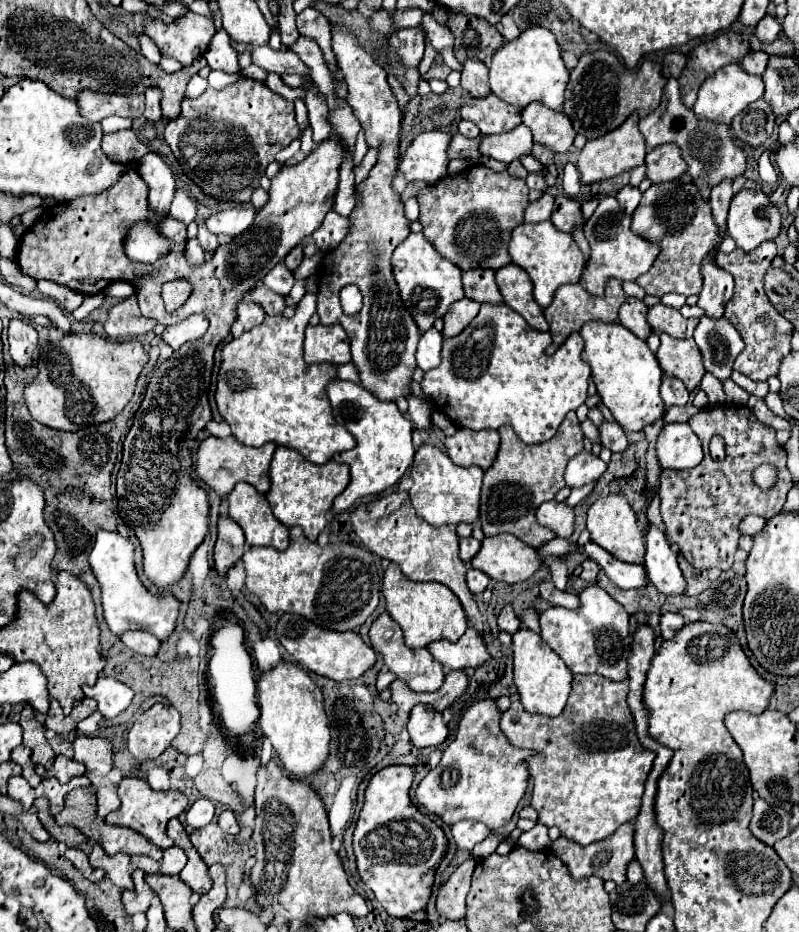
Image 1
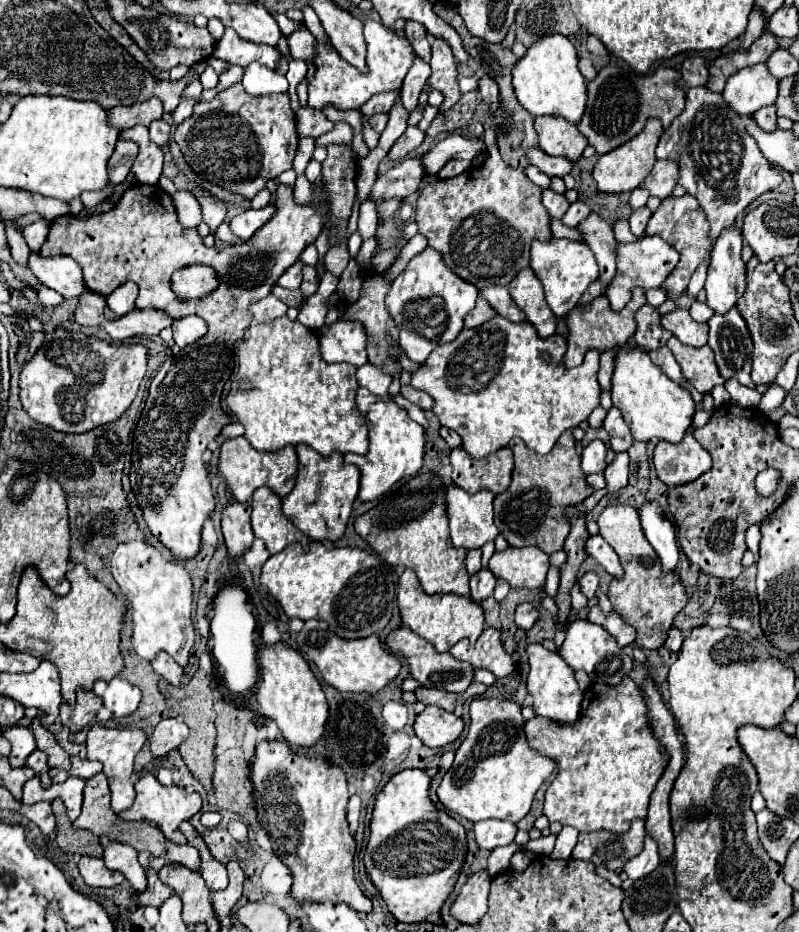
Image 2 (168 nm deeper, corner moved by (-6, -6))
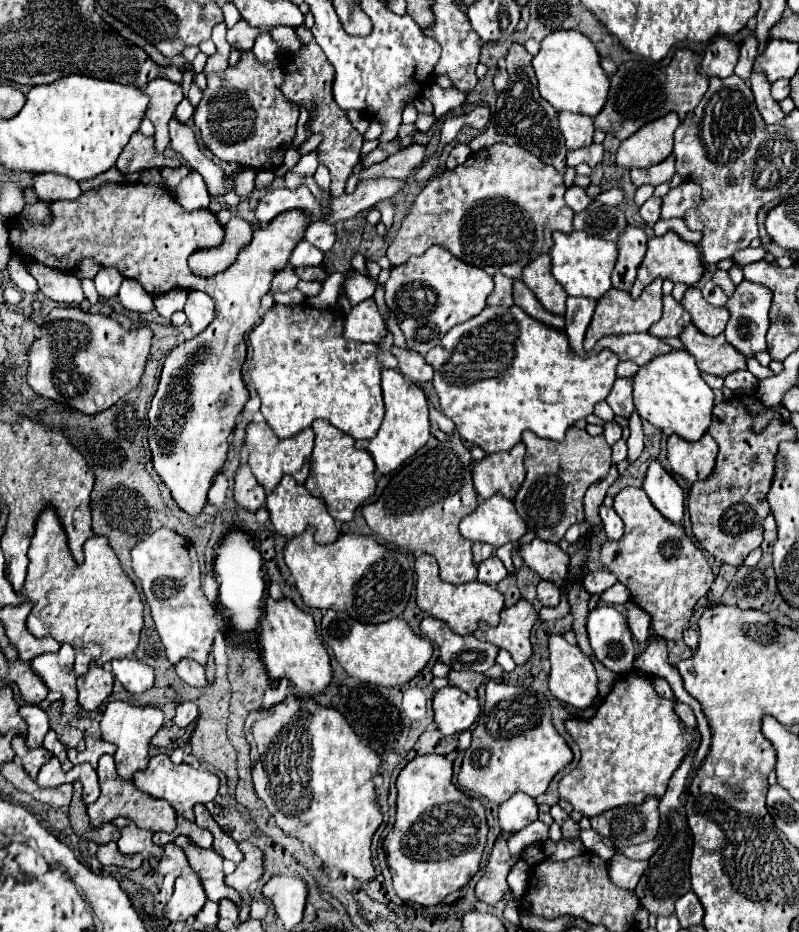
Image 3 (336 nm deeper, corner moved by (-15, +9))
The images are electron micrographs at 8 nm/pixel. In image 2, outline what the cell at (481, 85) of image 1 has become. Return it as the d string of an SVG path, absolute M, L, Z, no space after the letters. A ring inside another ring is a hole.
M484 75L480 81L478 81L478 93L480 93L480 99L488 105L492 103L498 103L498 85L492 77Z

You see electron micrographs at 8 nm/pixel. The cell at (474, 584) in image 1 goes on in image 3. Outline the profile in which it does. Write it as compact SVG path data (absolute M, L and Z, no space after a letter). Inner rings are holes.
M495 554L479 564L479 576L477 576L479 582L485 582L489 586L497 586L505 576L507 576L507 568L503 566L503 562Z

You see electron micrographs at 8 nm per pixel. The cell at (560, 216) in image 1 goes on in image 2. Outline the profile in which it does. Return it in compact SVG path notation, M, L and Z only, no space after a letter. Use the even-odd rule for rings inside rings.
M590 213L586 219L582 219L578 223L578 233L582 235L584 243L592 249L592 253L596 255L598 267L600 267L600 281L602 285L610 283L610 279L614 277L614 233L608 221L604 221L600 215Z

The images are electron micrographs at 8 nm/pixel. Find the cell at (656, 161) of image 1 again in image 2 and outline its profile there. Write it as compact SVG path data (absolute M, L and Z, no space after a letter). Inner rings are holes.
M658 159L652 173L646 177L642 187L646 187L652 195L666 199L672 195L672 189L678 185L680 165L670 159Z

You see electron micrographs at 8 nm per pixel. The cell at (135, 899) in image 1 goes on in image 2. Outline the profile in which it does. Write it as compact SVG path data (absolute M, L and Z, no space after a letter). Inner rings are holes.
M146 871L148 875L148 887L144 893L138 895L138 899L142 901L142 905L150 905L150 907L160 907L170 895L172 895L172 889L166 887L160 879L158 879L158 873L156 871Z

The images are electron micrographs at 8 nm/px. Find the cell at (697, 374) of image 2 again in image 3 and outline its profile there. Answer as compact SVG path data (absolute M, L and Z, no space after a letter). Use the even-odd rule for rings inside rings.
M689 324L681 336L687 352L697 360L697 368L701 372L725 378L735 370L745 368L745 356L735 350L725 336L705 336L697 330L695 324Z

